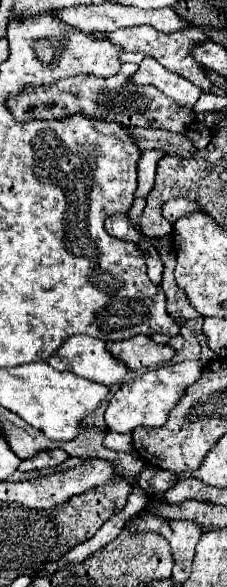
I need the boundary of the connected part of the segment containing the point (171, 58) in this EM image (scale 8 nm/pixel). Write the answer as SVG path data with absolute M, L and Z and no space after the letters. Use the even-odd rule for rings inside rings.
M136 26L136 28L124 28L124 30L116 30L116 32L110 32L108 34L110 40L118 46L122 46L126 52L144 52L146 56L158 60L164 68L188 78L190 82L194 82L196 86L200 86L202 90L210 90L210 82L208 78L204 76L204 72L200 72L200 64L190 56L190 48L198 42L206 42L208 36L202 32L202 28L198 26L192 26L188 30L180 30L180 32L174 32L174 34L164 34L164 32L158 32L156 28L152 26Z

